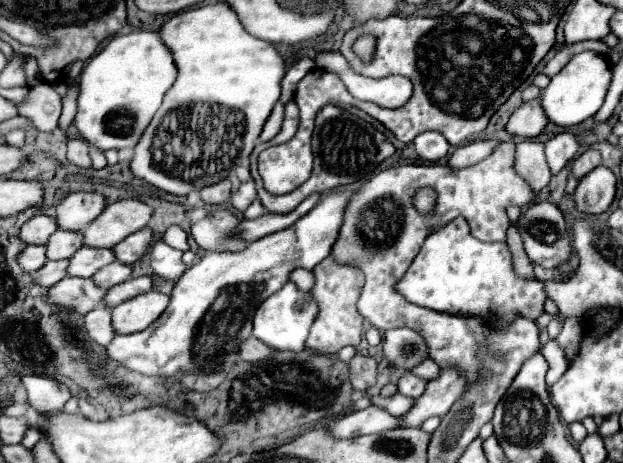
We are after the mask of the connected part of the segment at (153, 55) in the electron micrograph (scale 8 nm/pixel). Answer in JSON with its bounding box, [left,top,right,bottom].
[74,32,176,150]

